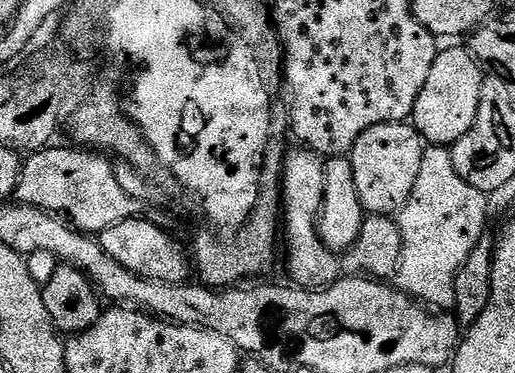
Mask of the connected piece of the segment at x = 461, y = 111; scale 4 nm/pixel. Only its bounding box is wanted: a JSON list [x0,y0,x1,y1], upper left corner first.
[412,47,484,146]

